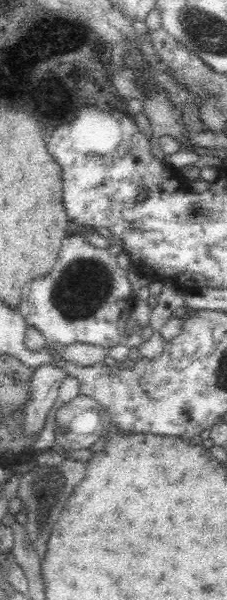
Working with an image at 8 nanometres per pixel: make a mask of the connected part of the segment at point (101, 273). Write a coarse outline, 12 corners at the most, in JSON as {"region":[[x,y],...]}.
{"region":[[62,240],[19,310],[57,352],[123,343],[127,273],[108,249]]}

